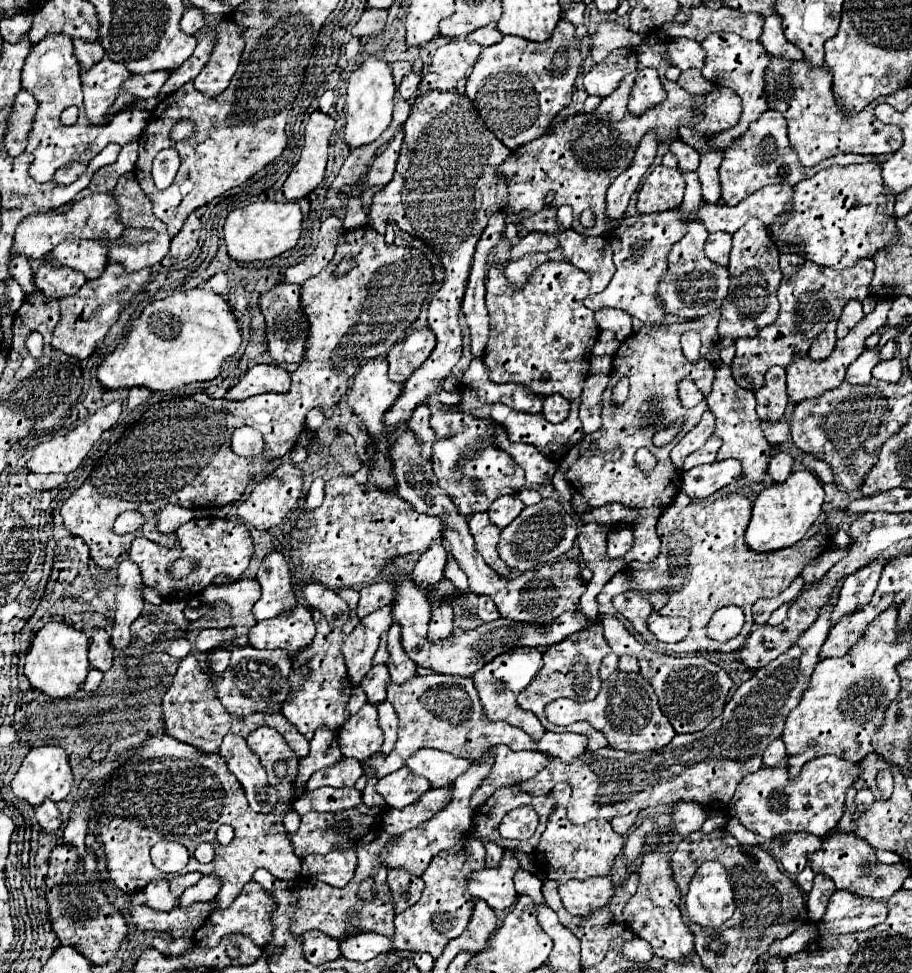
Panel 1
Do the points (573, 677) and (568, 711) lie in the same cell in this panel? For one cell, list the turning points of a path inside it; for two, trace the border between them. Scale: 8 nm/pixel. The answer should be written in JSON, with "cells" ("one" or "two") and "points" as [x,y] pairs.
{"cells":"two","points":[[590,701],[578,703],[577,701],[568,698],[559,698],[556,699],[554,702],[551,702],[550,704]]}

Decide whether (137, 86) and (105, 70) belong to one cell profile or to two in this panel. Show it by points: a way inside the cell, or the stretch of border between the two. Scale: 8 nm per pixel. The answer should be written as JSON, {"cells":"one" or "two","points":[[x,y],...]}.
{"cells":"two","points":[[107,122],[107,114],[114,109],[115,100],[119,97],[123,86],[129,81],[129,78],[132,78],[132,75]]}

